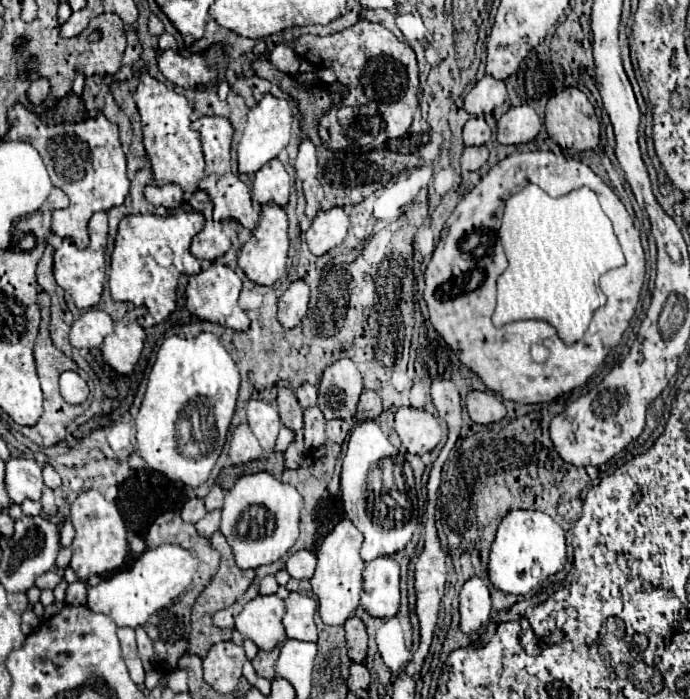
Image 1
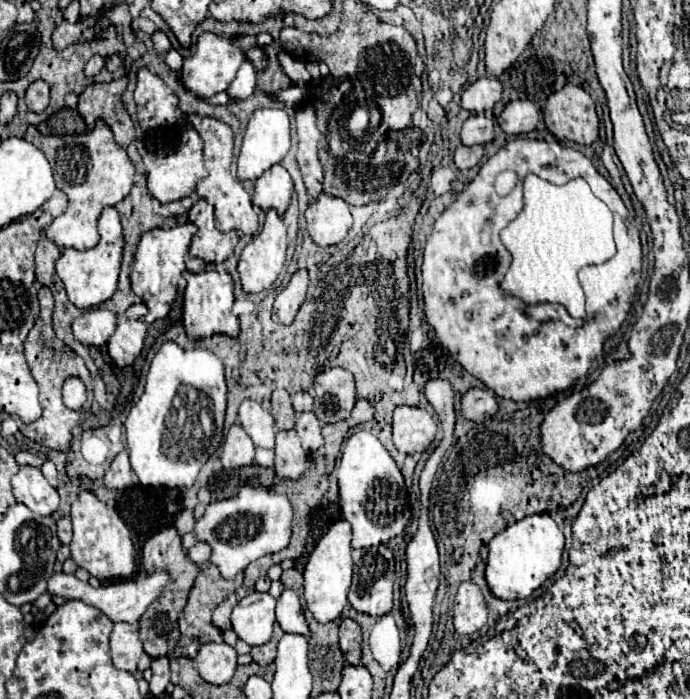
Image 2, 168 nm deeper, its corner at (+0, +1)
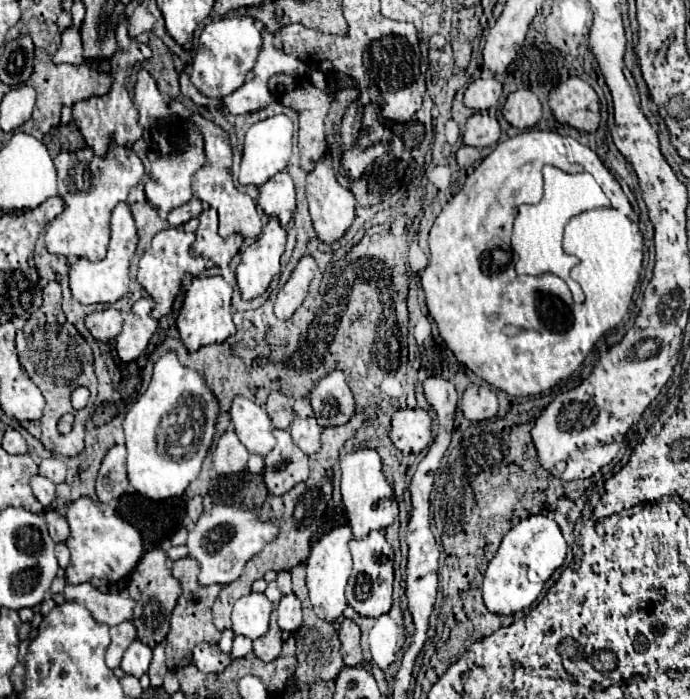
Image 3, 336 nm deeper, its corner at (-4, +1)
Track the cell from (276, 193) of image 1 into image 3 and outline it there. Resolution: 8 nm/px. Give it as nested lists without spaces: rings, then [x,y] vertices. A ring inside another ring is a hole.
[[[288,171],[276,173],[270,181],[266,181],[260,187],[258,205],[266,215],[278,217],[280,225],[286,227],[292,219],[292,213],[296,209],[296,195],[294,195],[294,183]]]

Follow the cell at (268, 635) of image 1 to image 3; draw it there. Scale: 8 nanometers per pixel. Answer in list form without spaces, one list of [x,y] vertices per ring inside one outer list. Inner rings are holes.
[[[250,593],[234,603],[232,611],[232,631],[250,639],[258,639],[268,629],[268,617],[272,603],[264,593]]]

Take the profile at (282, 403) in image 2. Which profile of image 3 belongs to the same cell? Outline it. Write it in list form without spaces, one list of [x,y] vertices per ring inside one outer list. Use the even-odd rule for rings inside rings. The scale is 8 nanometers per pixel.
[[[274,391],[268,395],[268,401],[266,401],[266,409],[268,409],[268,415],[272,419],[272,425],[276,429],[288,429],[290,427],[290,421],[294,417],[294,411],[292,411],[292,399],[286,397],[284,393],[280,391]]]

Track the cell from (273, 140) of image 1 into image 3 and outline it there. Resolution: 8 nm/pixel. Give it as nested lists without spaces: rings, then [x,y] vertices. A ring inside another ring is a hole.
[[[274,115],[264,121],[254,123],[246,131],[246,139],[244,139],[244,153],[242,153],[240,177],[238,177],[240,185],[242,187],[246,187],[246,185],[260,187],[270,177],[274,177],[276,173],[286,169],[290,153],[292,153],[292,121],[286,115]]]

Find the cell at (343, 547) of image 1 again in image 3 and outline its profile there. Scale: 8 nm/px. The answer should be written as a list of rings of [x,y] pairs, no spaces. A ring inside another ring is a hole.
[[[348,525],[336,527],[330,533],[326,533],[318,543],[314,543],[310,557],[306,561],[306,581],[308,581],[310,601],[314,605],[316,615],[324,621],[336,621],[346,607],[344,587],[346,587],[346,581],[348,581],[350,569],[352,569],[352,557],[348,551],[350,539],[352,539],[352,531]]]

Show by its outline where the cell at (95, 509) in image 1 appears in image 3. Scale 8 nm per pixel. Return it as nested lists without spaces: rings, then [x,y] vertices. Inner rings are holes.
[[[88,497],[72,501],[64,517],[70,525],[70,537],[66,539],[66,547],[70,549],[70,565],[64,569],[68,585],[88,583],[94,577],[104,581],[120,581],[134,569],[144,553],[140,533],[124,519],[116,515],[104,515]]]

